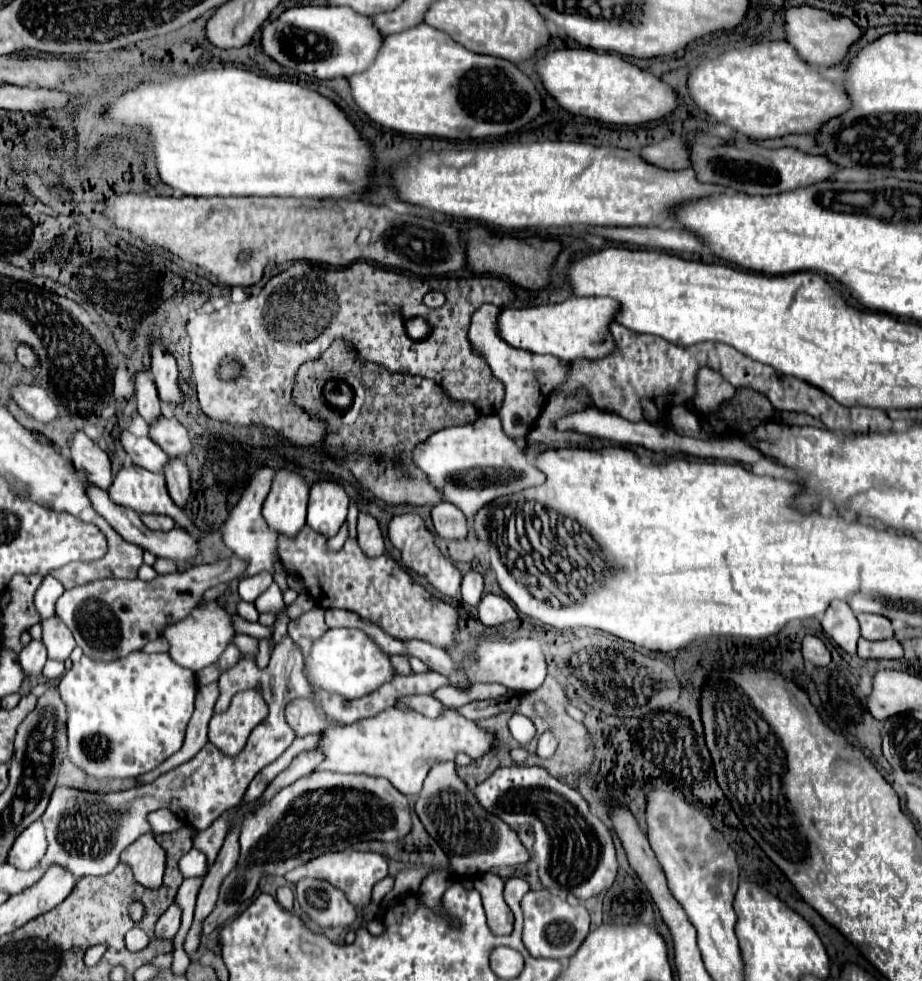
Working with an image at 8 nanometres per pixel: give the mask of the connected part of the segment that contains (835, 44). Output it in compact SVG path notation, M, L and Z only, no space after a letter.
M794 6L784 10L784 32L786 42L794 46L798 56L808 62L810 66L832 66L842 62L850 44L854 44L862 30L844 16L832 16L824 10L816 10L810 6Z

